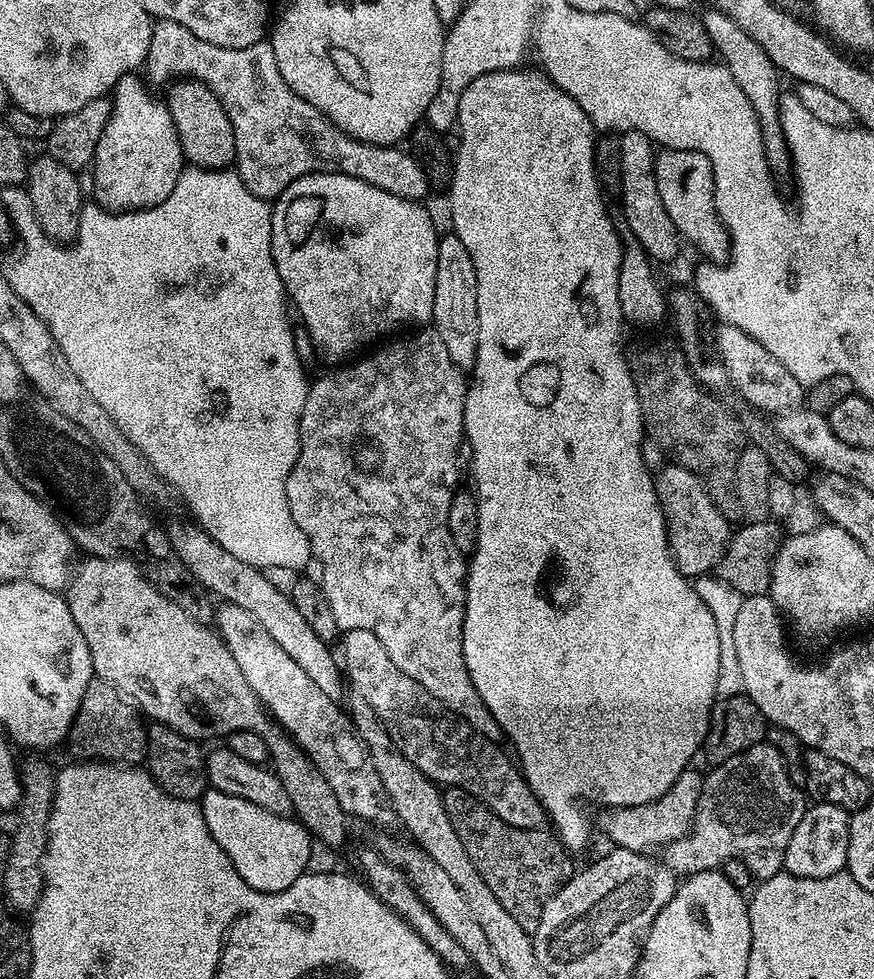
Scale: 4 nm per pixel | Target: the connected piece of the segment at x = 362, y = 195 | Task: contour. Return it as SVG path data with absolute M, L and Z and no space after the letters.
M307 172L298 177L282 194L276 197L272 204L272 257L274 266L284 283L287 299L300 311L299 319L309 331L313 340L315 351L324 355L332 362L340 362L351 352L359 353L360 344L368 344L375 336L384 336L395 328L404 328L407 324L412 326L424 326L432 319L434 310L435 274L438 267L438 246L440 236L436 232L436 224L432 221L430 213L424 209L423 203L398 198L394 194L386 194L386 190L378 190L378 186L370 186L370 182L362 182L353 176L347 176L341 172Z

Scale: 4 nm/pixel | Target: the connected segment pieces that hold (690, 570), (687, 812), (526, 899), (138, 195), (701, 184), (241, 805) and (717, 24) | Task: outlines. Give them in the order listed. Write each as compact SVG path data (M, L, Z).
M672 462L669 465L669 468L662 469L660 473L657 471L654 476L658 502L662 506L668 531L668 549L672 551L676 568L684 576L707 576L728 549L730 521L720 513L718 506L714 506L699 476L681 464Z
M695 767L684 769L682 775L654 802L646 802L642 806L630 806L629 808L613 808L605 811L600 824L604 832L613 841L617 848L634 850L635 852L651 853L652 848L667 849L669 844L681 840L692 830L692 819L696 816L698 798L702 794L704 776L695 772Z
M451 786L445 787L443 798L450 823L462 840L466 854L473 860L482 878L485 879L486 885L490 886L490 890L497 896L498 902L514 916L515 921L519 926L522 926L524 931L535 932L546 902L569 880L574 871L573 857L568 849L551 831L544 832L543 827L519 828L510 826L510 822L502 822L502 818L498 818L498 814L494 814L477 796L466 790Z
M129 74L122 77L116 84L114 95L111 97L112 116L106 122L104 133L96 147L96 155L93 156L90 165L90 171L92 171L91 199L108 212L131 212L150 208L153 204L161 204L172 193L174 186L178 186L178 178L186 167L176 123L167 103L163 99L155 100L148 93L149 85L143 79L140 81L138 77L139 75Z
M664 148L656 152L656 161L652 171L657 180L658 194L662 205L669 215L679 235L687 239L705 261L723 264L732 250L732 240L724 229L720 216L714 206L714 174L706 154L681 148Z
M213 787L205 791L198 803L214 842L226 850L234 870L242 874L242 882L246 882L246 886L259 892L281 892L289 888L298 877L305 875L307 868L304 867L312 856L314 837L299 820L288 814L262 810L262 806L254 806L254 802L246 802L246 798L234 798L234 794L226 794Z
M717 8L705 9L701 15L703 25L709 34L712 47L720 57L725 68L730 70L734 83L742 88L742 92L749 99L755 116L759 119L759 130L762 134L764 157L767 159L769 169L776 174L791 169L791 156L788 143L785 140L780 118L780 71L770 60L762 46L754 38L742 30L729 15L722 14Z

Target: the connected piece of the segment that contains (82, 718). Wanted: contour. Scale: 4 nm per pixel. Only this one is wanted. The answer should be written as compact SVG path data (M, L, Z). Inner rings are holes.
M93 678L86 686L86 694L82 694L82 702L72 723L70 744L71 740L74 747L81 748L88 755L85 757L132 766L137 763L139 756L141 759L145 755L146 724L141 713L112 685Z

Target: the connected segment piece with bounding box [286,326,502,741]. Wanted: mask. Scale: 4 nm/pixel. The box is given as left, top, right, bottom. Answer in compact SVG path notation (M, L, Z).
M424 326L413 336L405 340L396 340L369 356L361 355L357 364L345 363L336 366L333 372L311 381L306 398L306 406L300 419L300 453L286 478L286 502L290 506L290 514L294 522L298 522L298 530L306 534L308 545L312 548L314 559L322 564L324 571L322 587L330 602L330 611L334 614L334 622L344 632L350 630L370 630L386 646L386 654L402 670L402 674L410 674L414 682L418 682L434 698L443 702L445 708L461 716L466 723L474 726L483 736L499 741L502 733L494 714L486 710L480 701L478 690L474 690L474 682L470 682L470 674L466 670L466 662L462 654L462 630L464 629L464 603L466 602L466 581L468 566L465 553L454 546L454 538L450 538L448 515L450 502L458 490L456 484L460 480L460 444L465 443L464 434L464 393L466 391L466 376L458 365L451 360L445 343L432 326Z

